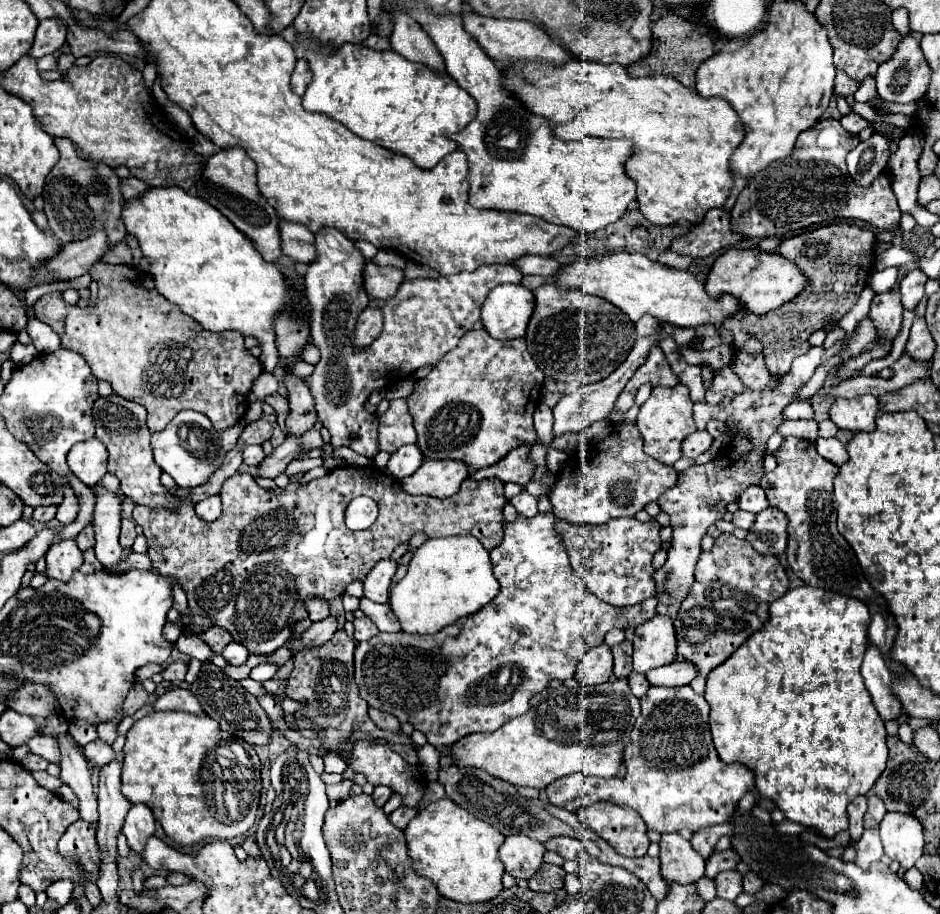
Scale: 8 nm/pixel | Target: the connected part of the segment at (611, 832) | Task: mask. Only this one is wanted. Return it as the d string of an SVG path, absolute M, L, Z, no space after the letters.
M596 803L578 811L580 823L610 843L624 857L642 857L648 851L650 839L646 825L636 817L634 809L616 807L612 803Z

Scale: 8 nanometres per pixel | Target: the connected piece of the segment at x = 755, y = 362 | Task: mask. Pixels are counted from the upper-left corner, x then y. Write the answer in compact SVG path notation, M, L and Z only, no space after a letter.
M736 351L734 359L730 363L732 371L740 377L740 381L756 391L774 389L780 383L780 375L772 375L766 369L764 353L748 353L748 351Z

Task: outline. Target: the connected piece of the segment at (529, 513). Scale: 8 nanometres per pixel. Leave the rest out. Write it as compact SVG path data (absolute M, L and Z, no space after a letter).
M522 491L520 495L516 495L516 497L512 497L510 499L510 503L516 507L516 511L520 513L520 515L524 515L524 517L534 517L536 513L538 513L538 507L536 507L536 497L532 497L530 493L526 493L526 491Z

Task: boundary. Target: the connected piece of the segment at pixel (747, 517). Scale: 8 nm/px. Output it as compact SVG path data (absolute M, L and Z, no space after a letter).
M736 511L734 513L734 519L732 519L734 527L740 527L740 529L750 529L754 525L754 515L748 513L748 511Z

